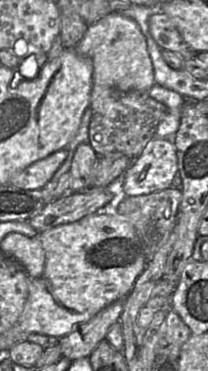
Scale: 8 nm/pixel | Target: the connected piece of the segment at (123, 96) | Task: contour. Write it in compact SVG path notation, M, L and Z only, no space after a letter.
M92 85L90 106L92 117L89 125L89 144L98 156L121 152L131 161L135 160L155 138L167 107L154 100L149 91L120 91L115 88Z

